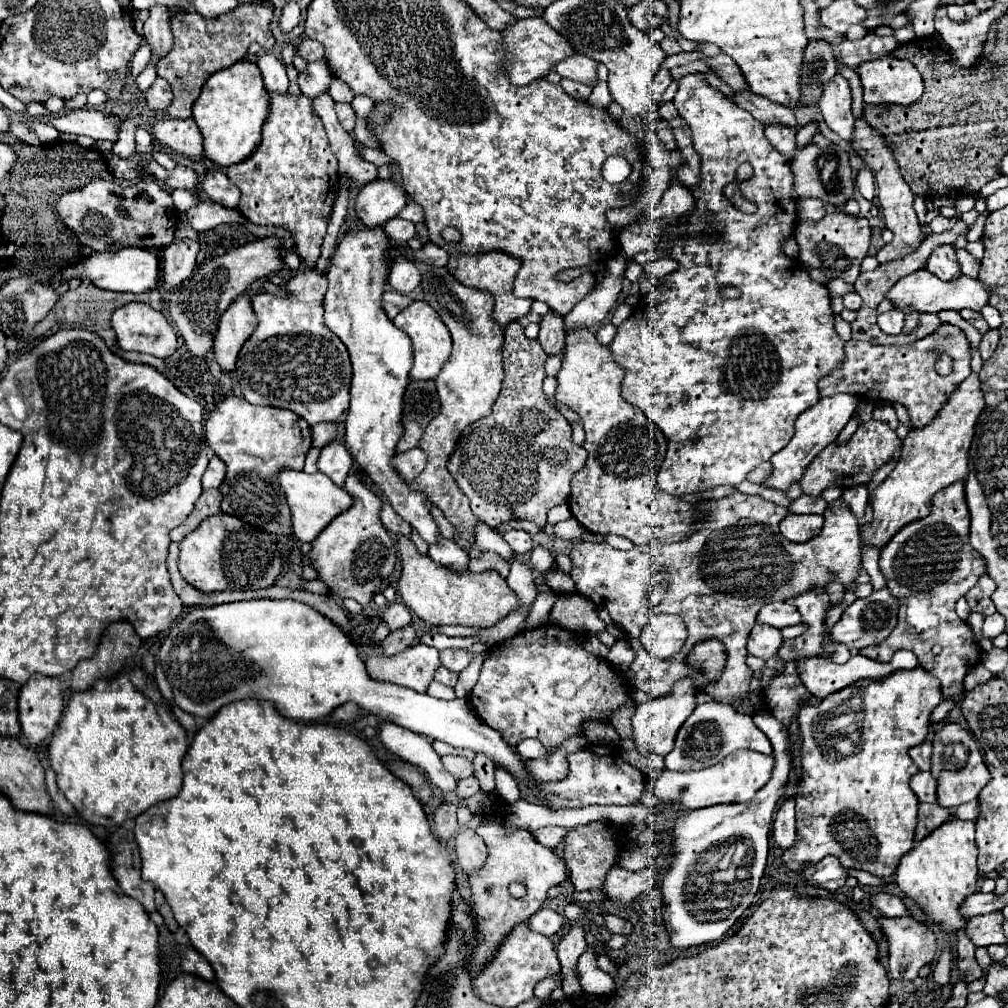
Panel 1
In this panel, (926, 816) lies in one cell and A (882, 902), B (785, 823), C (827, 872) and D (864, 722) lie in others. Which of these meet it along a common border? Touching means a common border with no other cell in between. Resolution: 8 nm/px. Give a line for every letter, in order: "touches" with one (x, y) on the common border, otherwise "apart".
A: apart
B: apart
C: apart
D: touches (915, 823)

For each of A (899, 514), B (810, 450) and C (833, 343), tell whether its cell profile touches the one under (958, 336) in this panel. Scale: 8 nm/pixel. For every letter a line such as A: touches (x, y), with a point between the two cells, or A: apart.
A: touches (943, 403)
B: touches (841, 392)
C: touches (832, 370)

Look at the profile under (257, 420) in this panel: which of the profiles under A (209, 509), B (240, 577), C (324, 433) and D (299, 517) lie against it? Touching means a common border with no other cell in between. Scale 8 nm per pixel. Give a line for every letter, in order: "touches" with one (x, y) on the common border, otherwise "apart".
A: touches (221, 499)
B: touches (251, 524)
C: touches (311, 436)
D: touches (285, 495)

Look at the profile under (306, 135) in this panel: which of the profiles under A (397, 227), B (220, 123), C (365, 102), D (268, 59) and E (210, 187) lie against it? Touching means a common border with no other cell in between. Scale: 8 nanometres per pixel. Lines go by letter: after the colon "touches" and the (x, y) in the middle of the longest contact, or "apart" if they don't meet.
A: apart
B: touches (260, 134)
C: apart
D: touches (278, 92)
E: touches (235, 186)

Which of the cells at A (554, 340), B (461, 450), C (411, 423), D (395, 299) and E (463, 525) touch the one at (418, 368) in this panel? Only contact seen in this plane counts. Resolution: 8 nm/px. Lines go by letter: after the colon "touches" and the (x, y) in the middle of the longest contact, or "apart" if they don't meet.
A: apart
B: apart
C: touches (423, 379)
D: touches (401, 309)
E: touches (449, 333)

